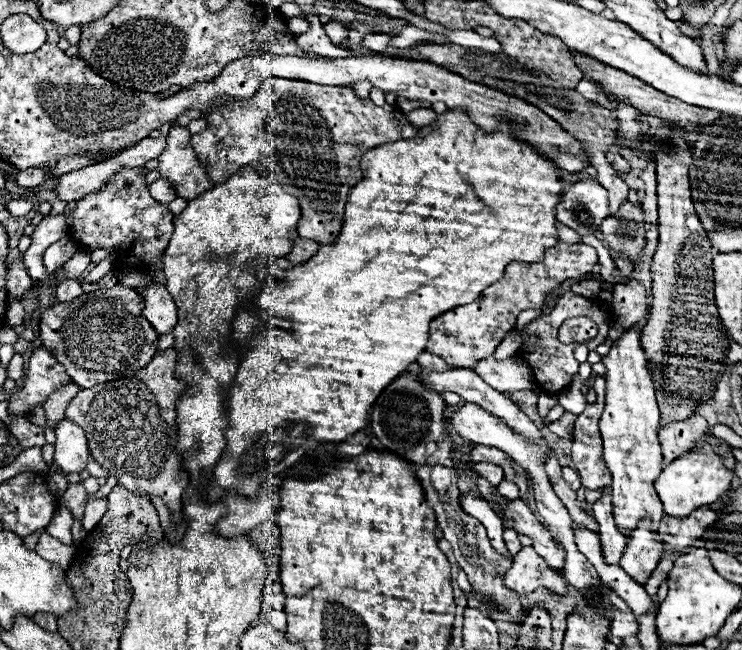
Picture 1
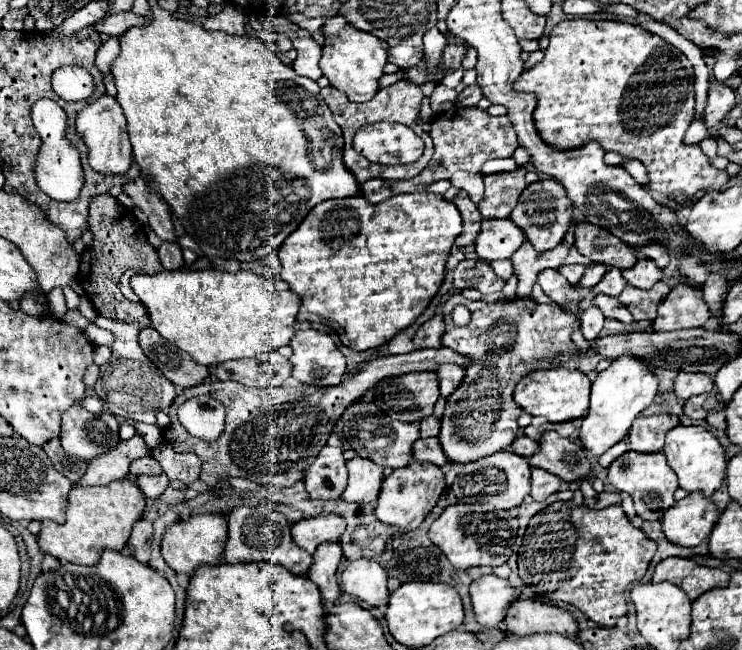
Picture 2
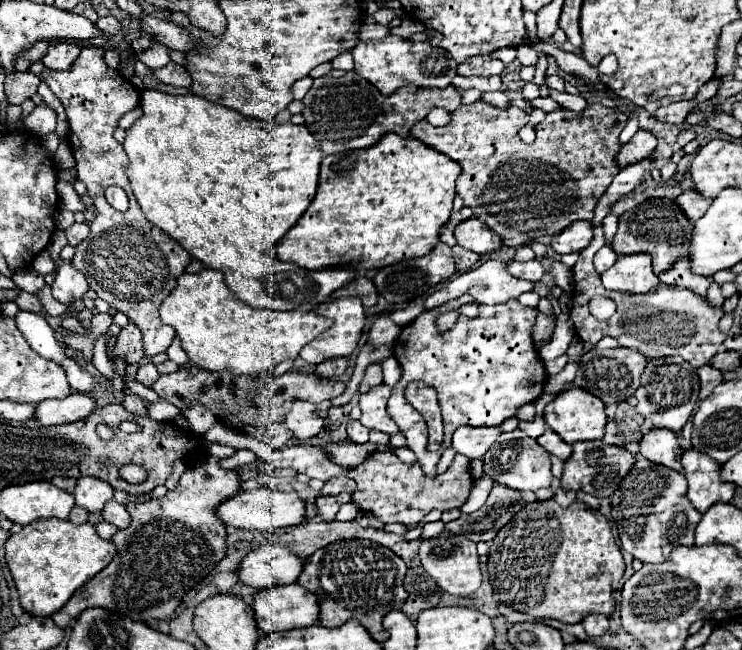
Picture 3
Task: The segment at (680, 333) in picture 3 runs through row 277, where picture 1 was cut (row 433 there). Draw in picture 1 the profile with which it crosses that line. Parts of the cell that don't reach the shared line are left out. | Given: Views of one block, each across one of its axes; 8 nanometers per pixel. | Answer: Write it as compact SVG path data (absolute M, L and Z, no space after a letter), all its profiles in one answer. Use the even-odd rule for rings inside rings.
M605 375L596 378L593 389L597 394L597 401L588 405L576 418L576 426L574 426L576 446L572 446L570 456L582 478L582 486L590 490L600 490L604 486L610 486L610 472L602 462L602 438L598 430L600 412L605 407Z

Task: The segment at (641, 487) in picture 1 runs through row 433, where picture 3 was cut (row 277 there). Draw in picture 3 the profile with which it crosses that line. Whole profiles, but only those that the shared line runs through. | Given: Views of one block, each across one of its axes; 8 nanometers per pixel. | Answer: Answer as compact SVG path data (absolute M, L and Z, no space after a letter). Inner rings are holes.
M648 254L618 256L616 264L602 274L602 284L606 290L646 294L660 284L658 276L652 272Z

